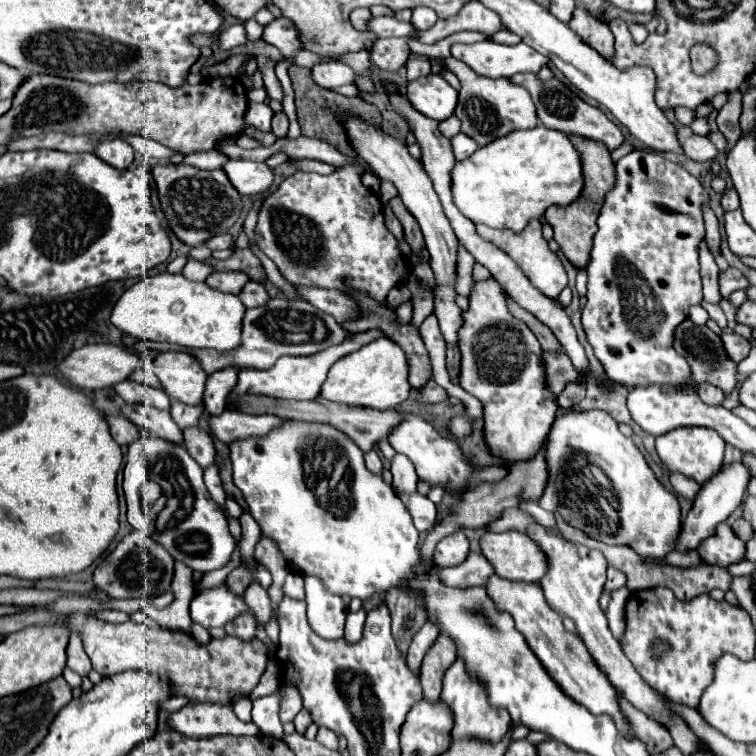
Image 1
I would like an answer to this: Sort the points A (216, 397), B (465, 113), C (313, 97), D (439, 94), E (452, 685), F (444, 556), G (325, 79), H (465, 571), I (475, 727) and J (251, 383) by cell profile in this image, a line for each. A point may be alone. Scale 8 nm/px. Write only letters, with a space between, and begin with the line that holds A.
A
B
C
D
E I
F
G
H
J

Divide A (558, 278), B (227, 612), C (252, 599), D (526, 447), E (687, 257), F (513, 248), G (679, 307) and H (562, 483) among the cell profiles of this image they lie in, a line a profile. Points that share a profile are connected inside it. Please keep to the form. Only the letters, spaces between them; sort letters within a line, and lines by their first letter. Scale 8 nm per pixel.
A F
B
C
D
E G
H

